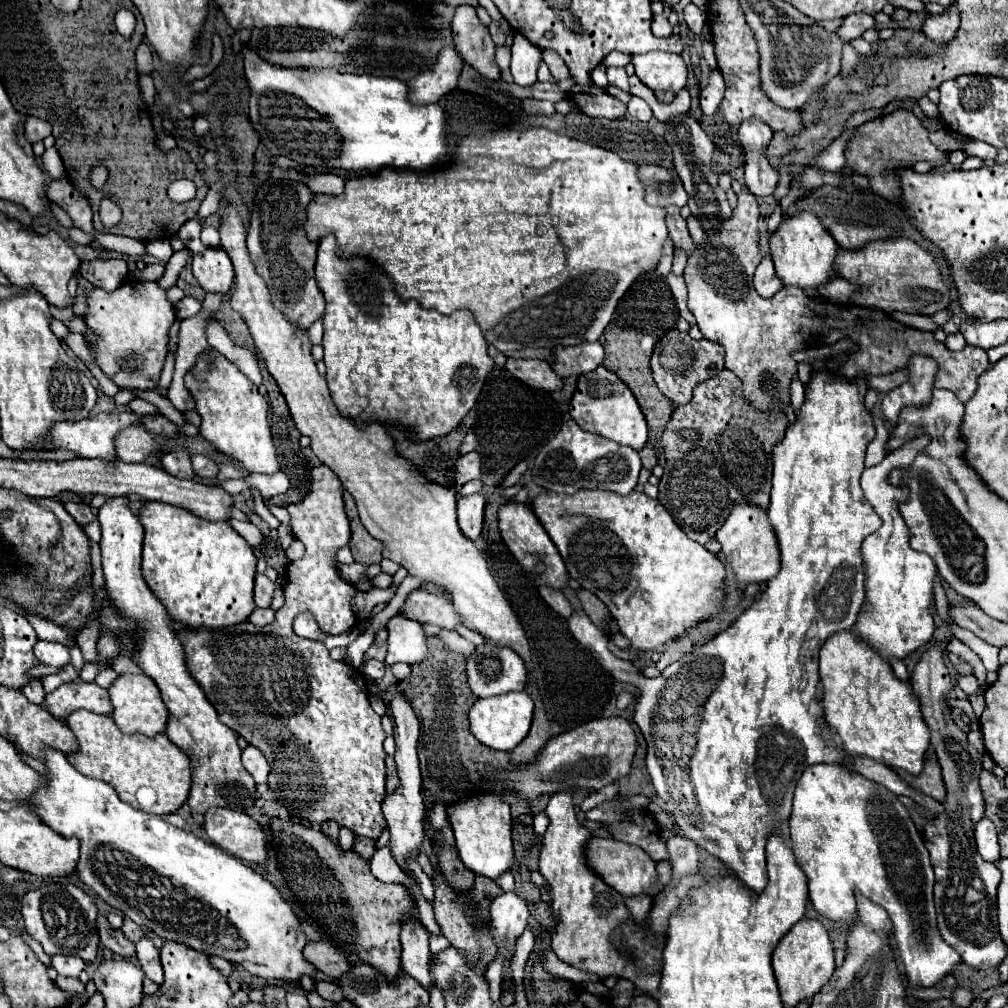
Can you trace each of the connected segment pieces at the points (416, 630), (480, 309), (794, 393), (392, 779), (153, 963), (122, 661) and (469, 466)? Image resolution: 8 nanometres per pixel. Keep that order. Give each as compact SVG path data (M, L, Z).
M401 614L393 616L387 622L387 630L389 630L389 638L387 638L387 658L385 664L421 664L425 660L425 656L429 654L427 650L427 636L423 634L419 622L413 622Z
M529 128L529 130L521 130L521 132L517 132L517 130L499 130L499 132L495 132L495 134L471 134L471 136L467 136L467 138L459 144L457 154L453 156L453 162L451 162L449 166L433 168L433 170L429 170L429 172L409 172L409 170L401 172L401 170L397 170L397 168L383 168L383 170L377 172L377 174L367 174L367 176L361 176L361 178L355 178L355 180L347 180L347 182L345 182L345 192L343 192L341 196L325 196L325 194L321 196L321 194L319 194L319 196L313 200L313 204L309 204L309 208L307 208L307 224L305 224L305 230L307 230L309 240L317 240L317 242L319 242L327 232L333 232L335 238L337 238L339 250L345 252L347 256L349 256L351 252L353 252L353 254L371 256L371 258L391 276L391 280L395 282L395 290L397 290L397 294L399 294L403 300L413 298L413 300L417 300L423 308L433 308L433 310L439 310L439 312L443 312L443 314L451 314L451 312L455 312L455 310L459 310L459 308L471 310L473 316L475 316L475 320L477 320L477 324L479 324L481 330L483 330L485 340L487 340L489 344L493 344L493 346L495 346L497 350L501 350L501 352L519 350L519 348L575 346L575 344L583 344L583 342L595 342L595 340L603 334L603 330L607 328L607 324L611 322L611 316L613 316L613 312L615 312L615 306L617 306L617 302L623 298L623 294L633 286L633 282L635 282L641 274L655 270L655 266L657 266L659 260L661 260L663 244L665 244L665 240L667 240L667 224L665 224L665 222L667 222L667 212L665 212L663 208L655 208L655 206L649 206L649 204L645 202L645 186L643 186L643 182L637 178L637 172L639 172L639 166L637 166L635 162L631 162L631 160L623 160L617 152L611 152L611 150L607 150L607 148L595 146L595 144L591 144L591 142L581 142L581 140L571 138L571 136L567 136L567 134L557 134L557 132L547 130L547 128Z
M793 380L793 386L791 386L791 406L793 406L793 412L799 414L801 406L805 402L805 388L799 380Z
M389 756L387 760L385 760L385 764L387 764L387 792L393 792L393 788L397 786L397 772L395 772L395 762L393 762L393 758Z
M145 936L137 940L137 960L147 974L147 978L153 978L153 982L161 984L163 982L163 970L161 970L161 960L159 960L159 950L155 944Z
M119 654L110 664L111 668L118 674L142 674L143 671L131 660L130 657Z
M477 450L461 456L455 466L455 480L459 484L465 484L475 478L481 478L481 452Z

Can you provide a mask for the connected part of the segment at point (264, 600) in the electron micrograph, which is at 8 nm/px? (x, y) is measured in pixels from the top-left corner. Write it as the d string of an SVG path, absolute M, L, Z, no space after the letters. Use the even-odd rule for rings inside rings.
M257 574L257 578L255 578L255 604L257 604L257 608L269 608L271 600L273 600L273 592L275 592L275 584L265 574Z

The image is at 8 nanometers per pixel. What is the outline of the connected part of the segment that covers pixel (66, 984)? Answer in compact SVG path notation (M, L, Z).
M59 976L55 982L61 984L61 990L67 990L67 992L83 992L85 990L85 984L79 980L79 978L65 978L65 976Z

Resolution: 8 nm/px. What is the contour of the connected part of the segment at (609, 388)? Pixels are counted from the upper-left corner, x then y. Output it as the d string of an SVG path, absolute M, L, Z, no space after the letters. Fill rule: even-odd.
M599 366L597 370L579 376L577 390L571 398L571 418L583 428L603 438L609 438L621 446L631 446L641 450L647 442L647 424L641 414L641 408L631 394L631 390L609 370Z

